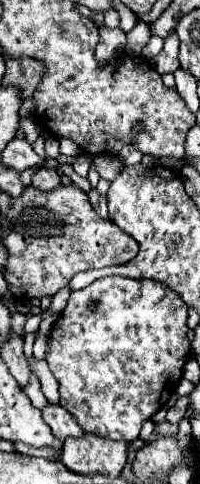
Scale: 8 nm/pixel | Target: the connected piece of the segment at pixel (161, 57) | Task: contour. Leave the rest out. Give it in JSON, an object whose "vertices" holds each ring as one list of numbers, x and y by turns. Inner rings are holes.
{"vertices":[[171,31,171,35,165,39,163,51,161,51,151,63,153,63,153,67,155,67,155,71,157,71,159,75,173,73,173,71,179,69,179,59,177,59,177,55,179,55,179,39,177,39,175,31]]}

